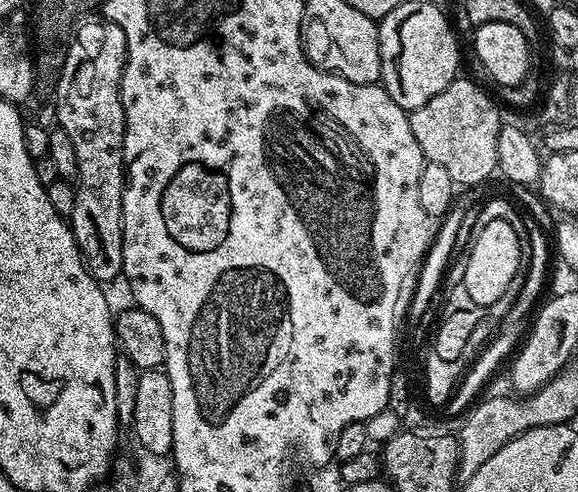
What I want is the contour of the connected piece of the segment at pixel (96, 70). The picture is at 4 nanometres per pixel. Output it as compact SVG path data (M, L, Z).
M83 20L78 23L77 29L71 39L71 45L67 47L67 59L63 65L63 71L59 77L59 85L55 87L53 95L53 103L55 102L55 114L59 117L57 122L58 129L68 134L73 142L73 148L76 149L77 168L79 169L79 178L75 186L75 207L69 216L69 225L77 248L83 257L85 268L98 280L101 284L108 284L116 277L117 279L123 272L123 187L125 185L125 167L123 164L123 137L125 136L125 112L121 104L121 96L119 95L119 85L121 84L121 76L123 75L123 66L127 63L127 45L125 44L125 32L121 32L121 28L117 28L117 24L106 20L98 20L99 22L87 22Z

